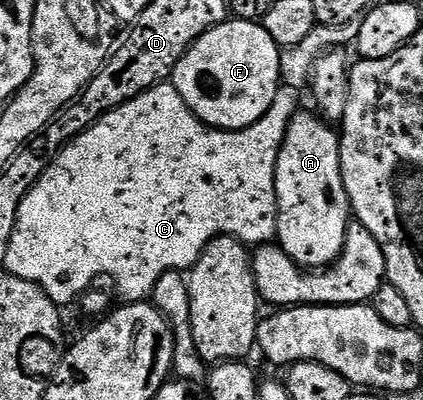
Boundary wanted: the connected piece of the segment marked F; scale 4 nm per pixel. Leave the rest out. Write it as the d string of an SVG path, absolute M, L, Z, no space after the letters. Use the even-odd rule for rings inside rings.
M227 18L225 23L209 27L184 53L184 57L174 66L172 82L174 88L184 97L188 109L208 127L218 127L222 131L239 131L264 117L268 105L276 97L282 75L283 52L268 37L261 22L252 19Z

